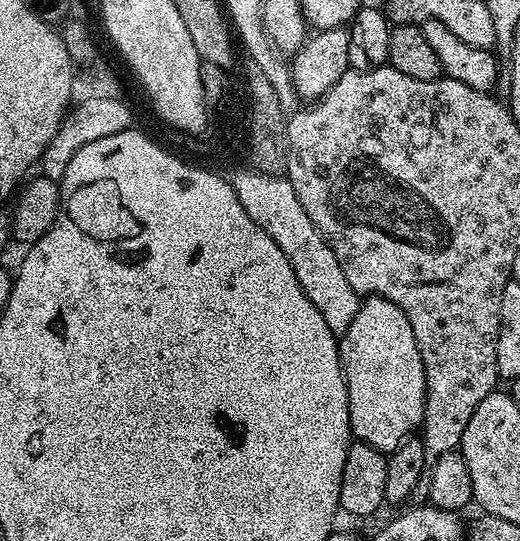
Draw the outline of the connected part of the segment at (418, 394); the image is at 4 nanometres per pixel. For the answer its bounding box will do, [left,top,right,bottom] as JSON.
[338,296,427,455]

